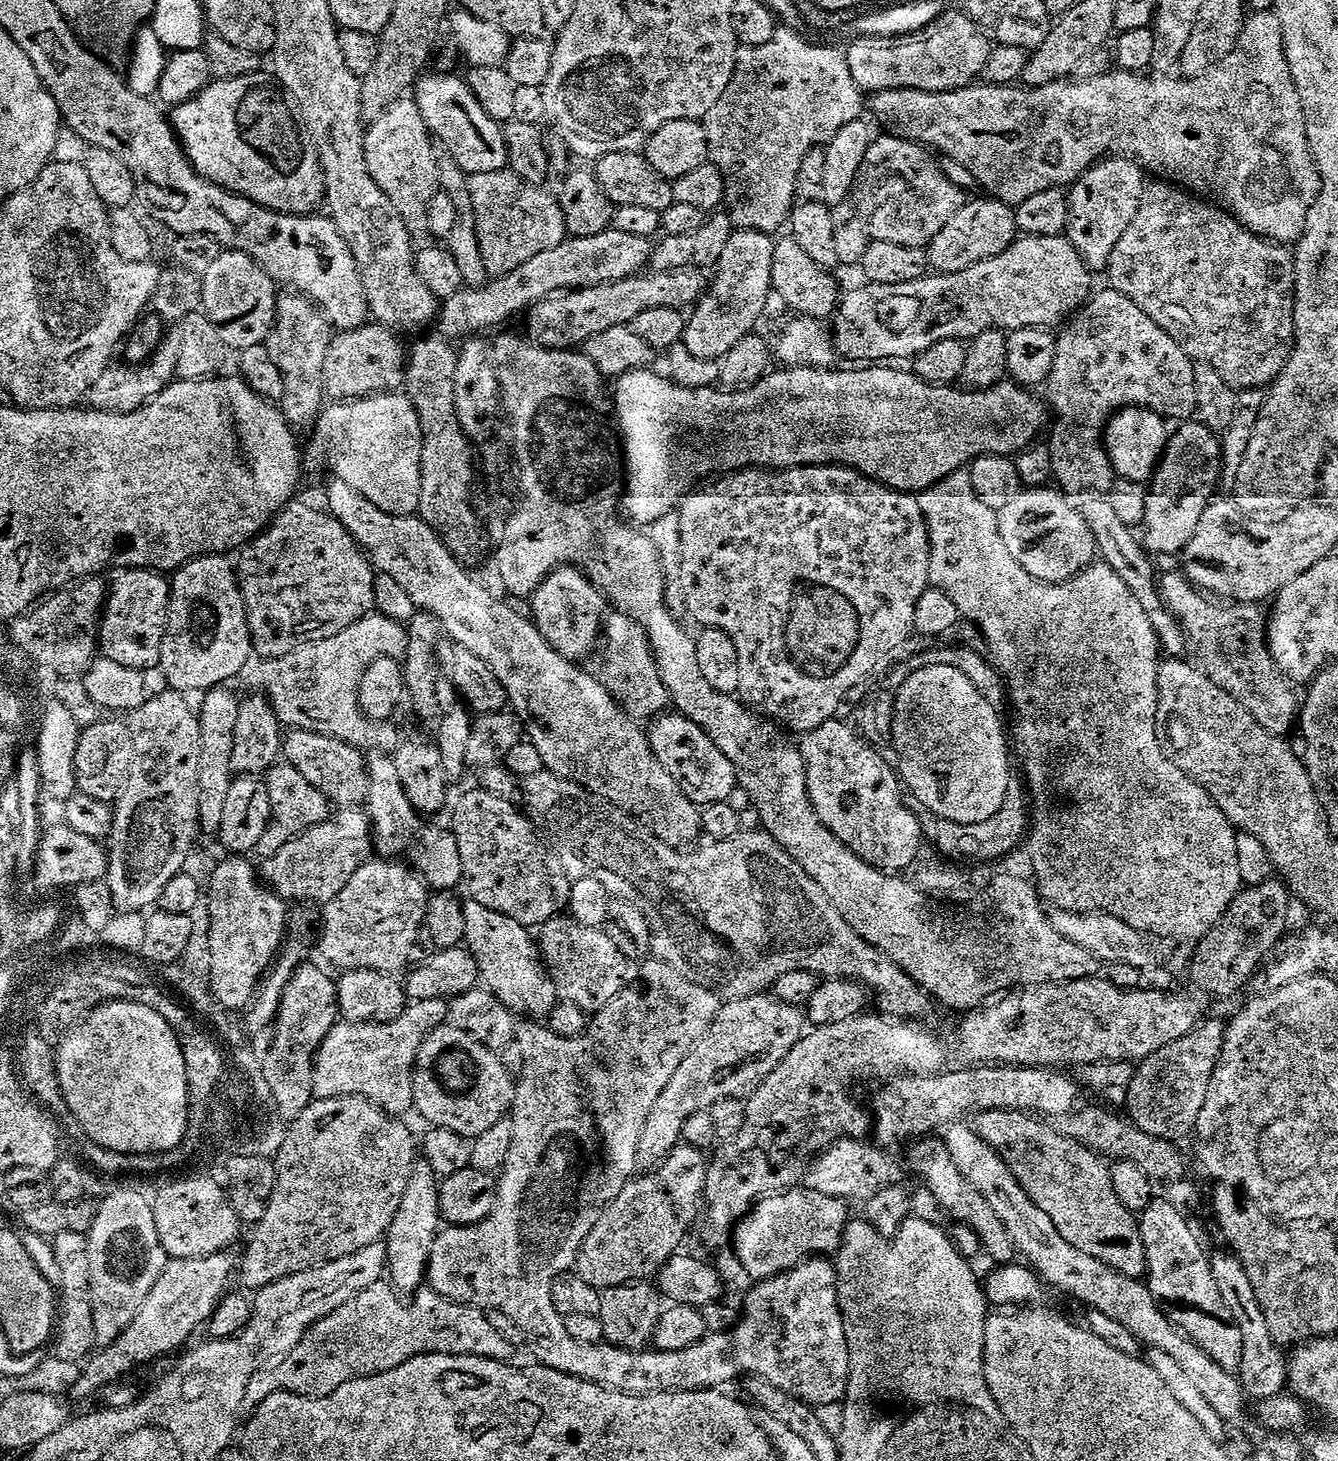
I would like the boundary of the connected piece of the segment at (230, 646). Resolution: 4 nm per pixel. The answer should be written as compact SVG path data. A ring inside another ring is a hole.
M224 554L214 556L199 556L198 559L184 564L181 568L177 568L170 580L172 593L168 599L168 621L166 622L166 630L164 631L164 641L162 642L162 654L160 655L159 671L164 672L164 680L169 689L183 694L191 694L190 692L203 693L205 690L219 688L227 685L227 680L232 680L244 667L248 664L248 659L253 659L254 649L252 646L252 635L250 634L250 626L248 625L248 611L244 605L244 595L240 592L240 581L238 579L237 569L228 561L229 557Z

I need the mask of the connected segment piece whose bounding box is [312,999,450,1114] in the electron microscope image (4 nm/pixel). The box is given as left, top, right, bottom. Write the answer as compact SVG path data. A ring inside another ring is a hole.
M430 1000L430 1001L413 1001L409 1003L404 1012L398 1017L394 1018L394 1022L389 1024L362 1024L359 1022L338 1022L331 1028L328 1032L328 1037L322 1041L323 1047L319 1049L318 1055L314 1060L314 1067L316 1069L317 1078L312 1081L312 1091L321 1100L326 1098L334 1098L335 1096L361 1096L366 1098L371 1104L377 1104L378 1107L383 1108L385 1112L392 1114L397 1110L396 1104L406 1104L406 1106L412 1104L412 1099L414 1098L414 1069L416 1067L416 1056L420 1053L420 1047L422 1042L434 1031L434 1029L439 1028L440 1025L445 1024L450 1018L450 1006L446 1000Z

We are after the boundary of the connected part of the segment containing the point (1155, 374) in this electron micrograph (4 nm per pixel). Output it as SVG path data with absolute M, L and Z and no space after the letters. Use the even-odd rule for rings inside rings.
M1110 286L1105 287L1105 292L1099 292L1063 325L1064 333L1056 336L1057 353L1054 354L1053 370L1046 381L1047 403L1050 408L1052 403L1056 411L1056 429L1046 447L1051 467L1056 467L1060 474L1068 468L1091 465L1091 452L1080 444L1095 444L1103 449L1105 429L1116 411L1147 410L1157 417L1169 416L1175 422L1184 422L1197 415L1194 374L1198 368L1194 361L1185 354L1182 346L1178 346L1178 342L1174 342L1174 338L1170 338L1170 334L1166 334L1166 330L1162 330L1162 326L1158 326L1158 322L1154 322L1154 318L1146 318L1146 314L1142 314L1130 298L1118 294Z

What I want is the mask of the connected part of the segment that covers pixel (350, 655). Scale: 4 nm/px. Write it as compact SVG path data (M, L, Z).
M373 612L331 638L302 643L290 654L263 661L258 674L265 688L263 689L265 697L272 704L276 717L285 729L334 737L365 754L393 755L402 746L404 738L393 725L393 721L374 721L362 714L359 704L359 688L364 674L374 662L382 658L403 659L408 645L408 630L401 621L390 619L381 612Z

